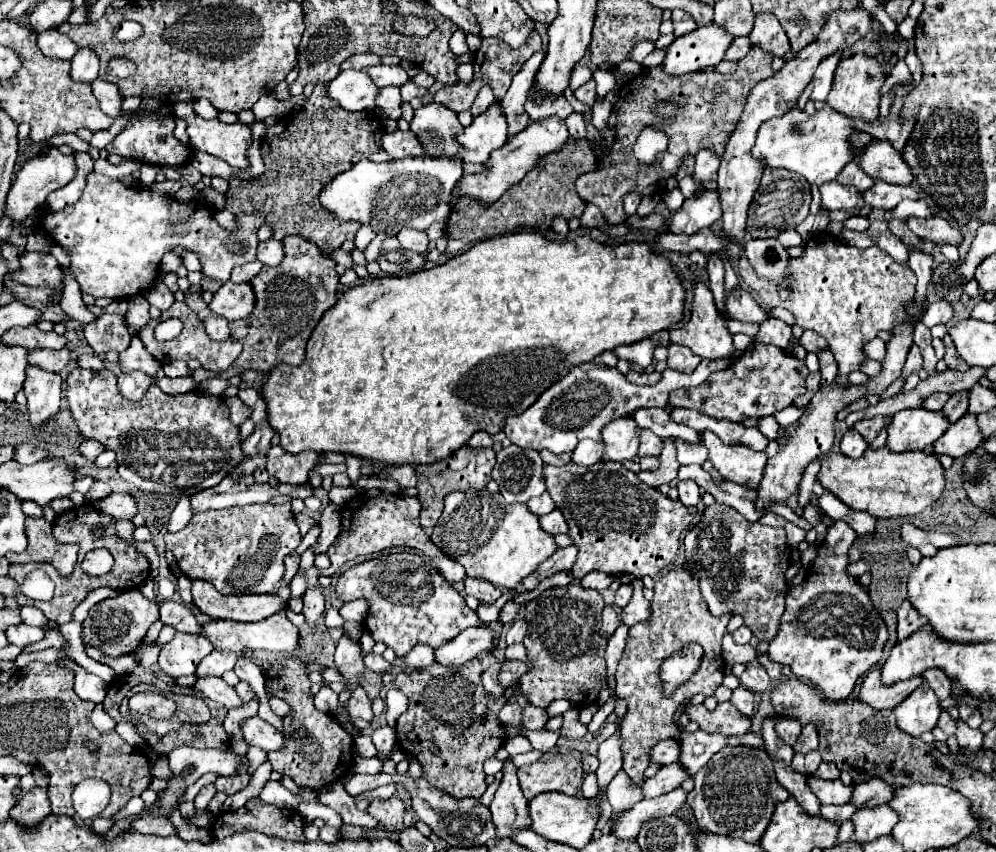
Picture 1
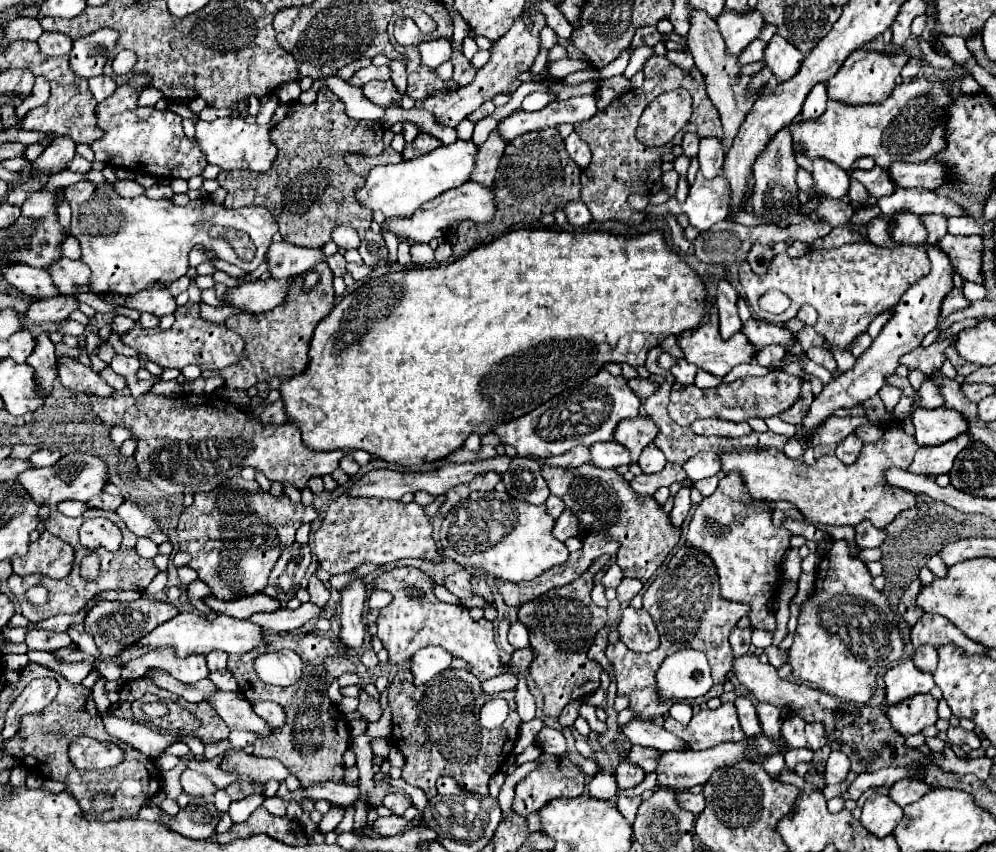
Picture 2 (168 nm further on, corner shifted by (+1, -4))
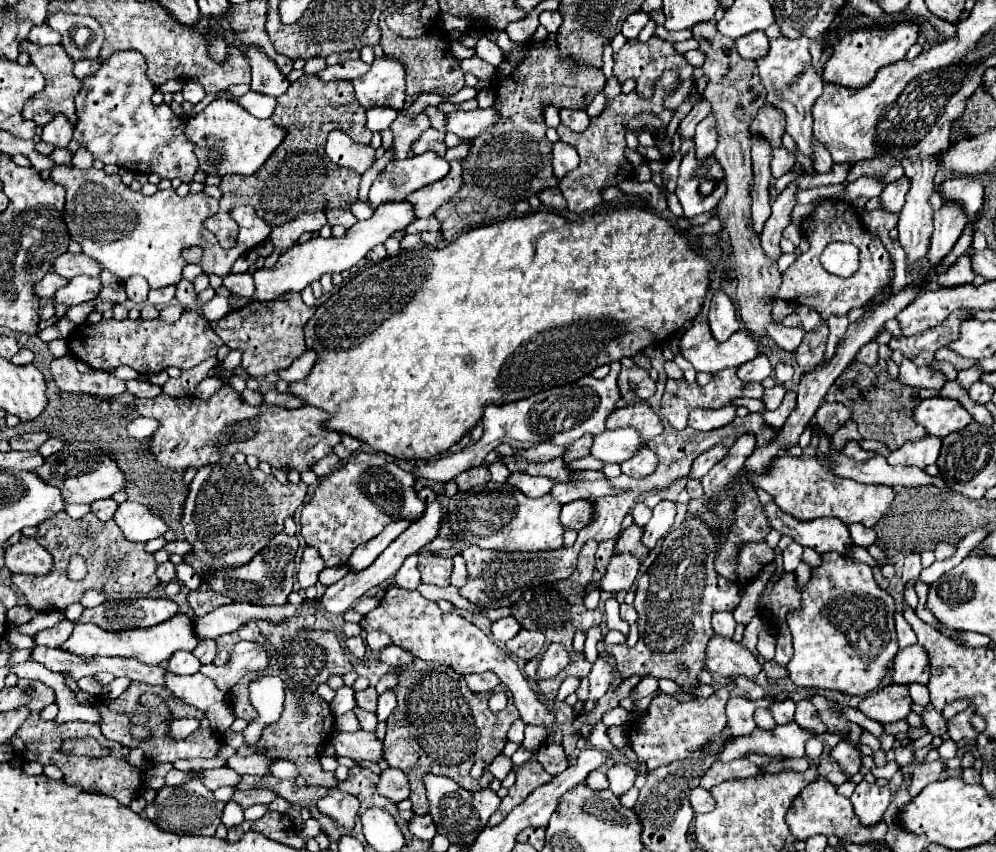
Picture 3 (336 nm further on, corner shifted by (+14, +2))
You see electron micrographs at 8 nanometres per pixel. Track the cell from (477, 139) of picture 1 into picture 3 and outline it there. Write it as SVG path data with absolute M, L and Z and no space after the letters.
M436 152L392 160L370 186L370 202L372 206L380 206L384 202L400 202L408 194L444 178L448 170L448 160Z

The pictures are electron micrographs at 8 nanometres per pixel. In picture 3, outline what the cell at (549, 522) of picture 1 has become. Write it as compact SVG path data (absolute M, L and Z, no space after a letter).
M576 500L576 502L564 504L560 510L560 524L566 530L578 532L582 526L586 526L586 522L590 522L590 518L592 518L590 510L592 510L592 502L588 502L588 500Z

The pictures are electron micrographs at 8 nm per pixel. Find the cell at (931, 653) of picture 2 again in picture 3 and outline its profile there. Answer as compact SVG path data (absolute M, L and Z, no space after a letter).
M896 614L896 632L898 632L898 640L900 640L900 648L908 648L912 644L916 644L916 634L910 628L910 624L906 622L906 618L902 614Z

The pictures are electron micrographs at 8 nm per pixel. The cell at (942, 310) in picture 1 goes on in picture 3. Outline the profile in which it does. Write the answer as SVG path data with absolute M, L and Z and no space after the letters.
M964 254L946 272L938 276L938 286L962 286L972 280L974 280L974 272L970 270L970 260Z

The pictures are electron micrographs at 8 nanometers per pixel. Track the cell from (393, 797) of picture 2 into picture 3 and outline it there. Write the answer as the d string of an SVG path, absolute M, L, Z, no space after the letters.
M388 768L380 774L376 788L378 788L380 796L386 796L394 802L402 802L410 794L410 786L406 782L406 776L402 776L400 770L394 770L394 768Z

